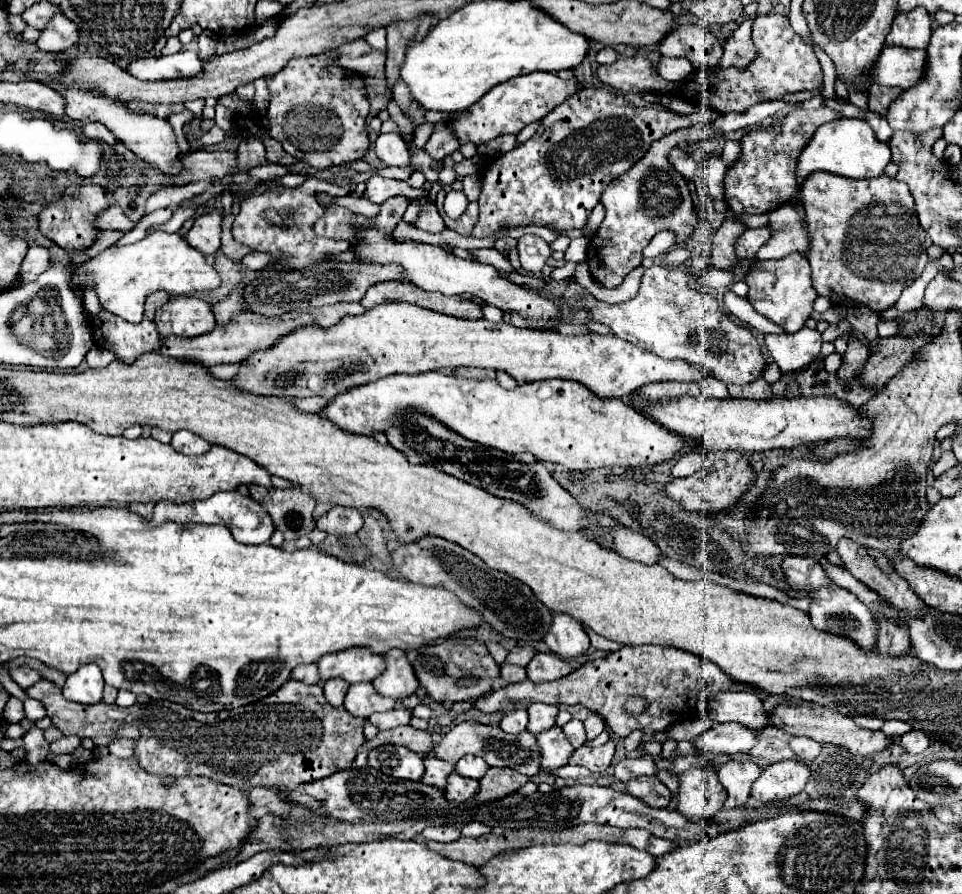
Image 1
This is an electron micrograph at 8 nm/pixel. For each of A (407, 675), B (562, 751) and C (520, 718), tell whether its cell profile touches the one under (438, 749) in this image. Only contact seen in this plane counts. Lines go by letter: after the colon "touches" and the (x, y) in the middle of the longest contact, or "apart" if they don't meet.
A: apart
B: touches (538, 752)
C: touches (510, 733)

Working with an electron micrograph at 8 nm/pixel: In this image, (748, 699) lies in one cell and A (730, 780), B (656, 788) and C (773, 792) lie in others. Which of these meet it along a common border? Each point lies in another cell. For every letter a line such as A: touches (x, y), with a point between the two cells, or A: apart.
A: apart
B: apart
C: apart

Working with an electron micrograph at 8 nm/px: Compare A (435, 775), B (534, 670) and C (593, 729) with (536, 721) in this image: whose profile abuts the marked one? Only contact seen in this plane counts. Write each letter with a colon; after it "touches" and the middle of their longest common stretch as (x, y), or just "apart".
A: apart
B: apart
C: apart

